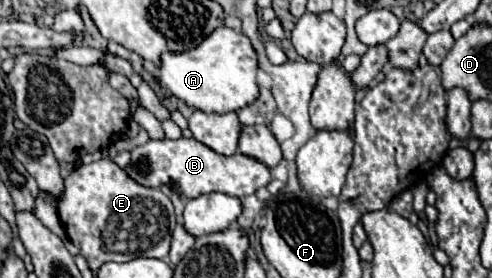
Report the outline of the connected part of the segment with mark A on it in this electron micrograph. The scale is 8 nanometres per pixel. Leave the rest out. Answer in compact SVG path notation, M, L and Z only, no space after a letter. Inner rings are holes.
M219 26L215 28L201 44L197 44L191 50L185 52L163 52L161 54L161 66L159 66L159 76L157 76L157 84L171 96L183 100L189 108L195 110L203 110L203 112L231 112L231 110L241 110L247 104L251 104L257 96L259 96L259 88L257 88L257 54L249 42L249 38L241 32L235 32L231 28Z

